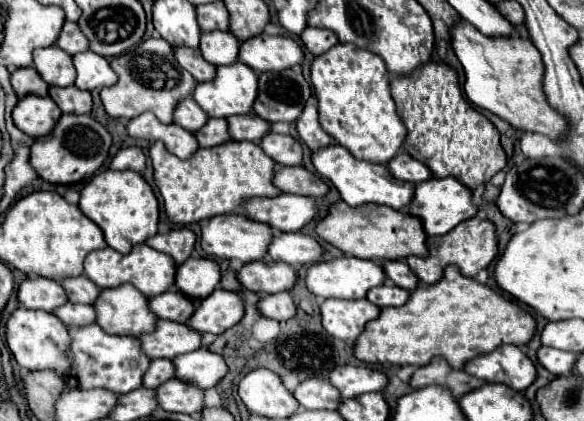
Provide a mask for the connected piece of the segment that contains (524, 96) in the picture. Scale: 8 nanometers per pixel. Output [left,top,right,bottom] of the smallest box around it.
[449,19,563,141]

